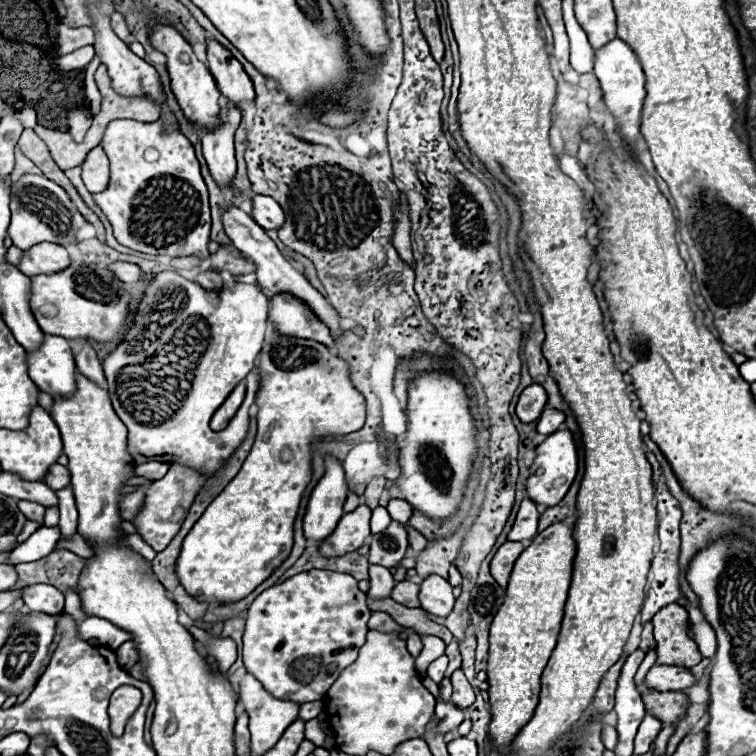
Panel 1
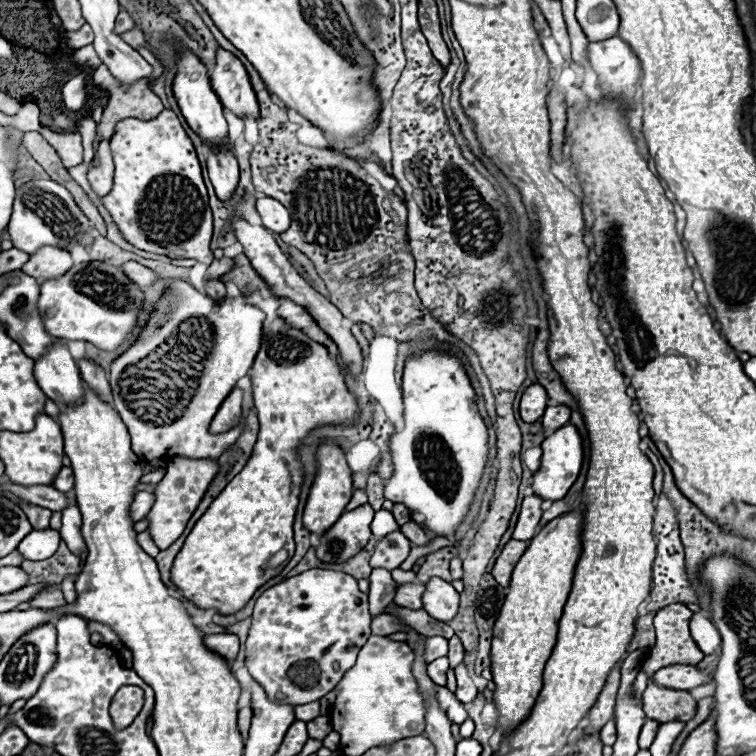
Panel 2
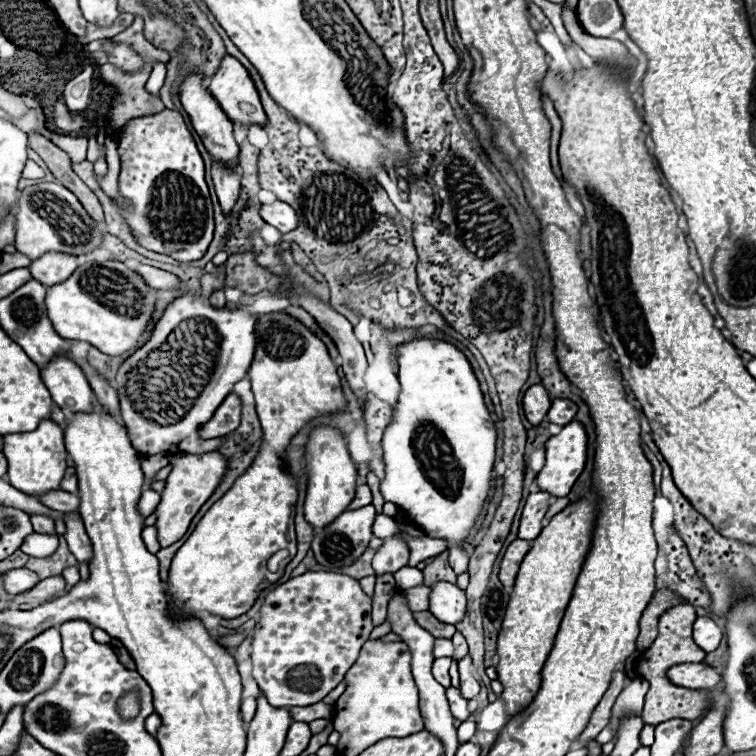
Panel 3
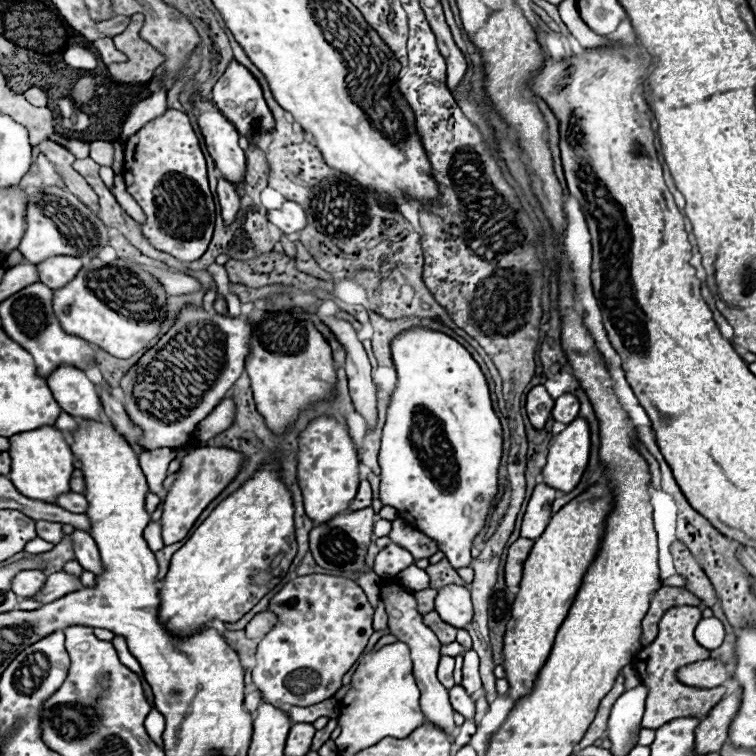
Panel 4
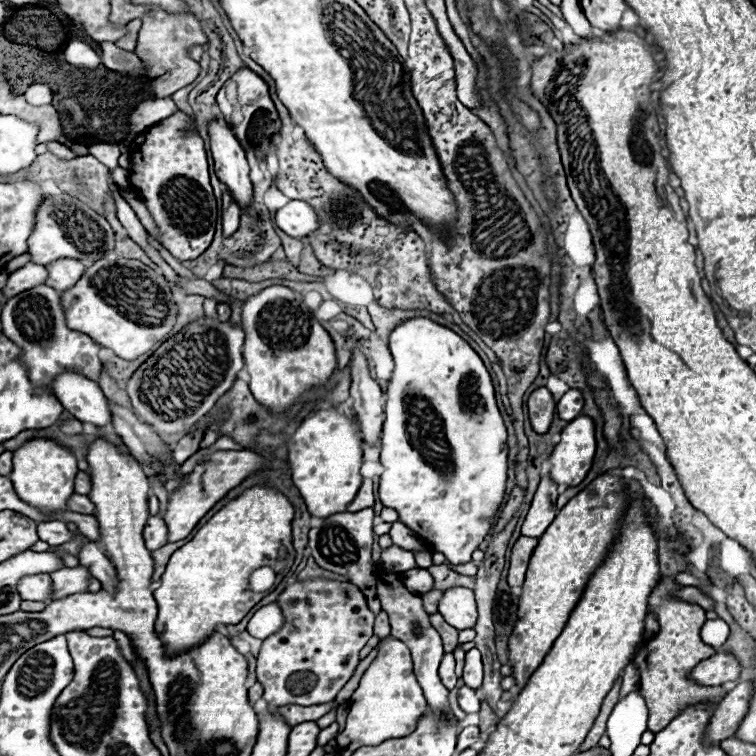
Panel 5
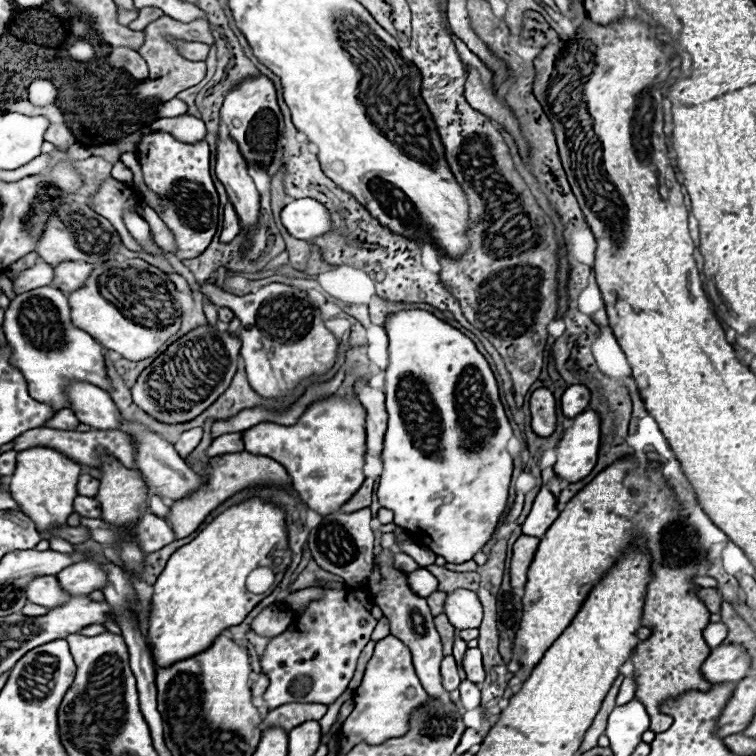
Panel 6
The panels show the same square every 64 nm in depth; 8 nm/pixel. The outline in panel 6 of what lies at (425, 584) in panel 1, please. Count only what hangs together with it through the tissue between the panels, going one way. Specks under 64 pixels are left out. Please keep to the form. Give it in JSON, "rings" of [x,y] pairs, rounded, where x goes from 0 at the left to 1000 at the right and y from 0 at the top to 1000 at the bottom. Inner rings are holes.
{"rings":[[[601,780],[587,796],[587,812],[603,833],[632,831],[638,820],[638,799],[624,780]]]}

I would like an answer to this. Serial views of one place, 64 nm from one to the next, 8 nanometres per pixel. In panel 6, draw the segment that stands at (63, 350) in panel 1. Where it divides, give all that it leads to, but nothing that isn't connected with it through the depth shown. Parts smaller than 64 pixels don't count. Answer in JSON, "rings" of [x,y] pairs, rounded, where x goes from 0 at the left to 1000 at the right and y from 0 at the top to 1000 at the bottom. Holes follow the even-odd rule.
{"rings":[[[95,505],[87,513],[87,524],[93,532],[93,542],[108,561],[116,561],[127,569],[151,569],[159,563],[146,521],[124,508]]]}

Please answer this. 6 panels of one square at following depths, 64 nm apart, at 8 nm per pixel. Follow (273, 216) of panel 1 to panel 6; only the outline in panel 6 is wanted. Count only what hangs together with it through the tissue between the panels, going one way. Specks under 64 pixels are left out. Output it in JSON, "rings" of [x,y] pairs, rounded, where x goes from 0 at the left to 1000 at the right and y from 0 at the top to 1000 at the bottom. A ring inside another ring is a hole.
{"rings":[[[397,262],[376,272],[370,291],[381,310],[394,317],[415,317],[437,302],[437,286],[431,275],[413,262]]]}

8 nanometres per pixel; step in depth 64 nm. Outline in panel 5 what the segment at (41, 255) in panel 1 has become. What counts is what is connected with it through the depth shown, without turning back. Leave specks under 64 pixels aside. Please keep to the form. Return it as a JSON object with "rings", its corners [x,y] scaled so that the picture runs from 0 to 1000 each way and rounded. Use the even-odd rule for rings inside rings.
{"rings":[[[77,341],[66,349],[61,349],[61,357],[63,357],[61,376],[69,378],[71,384],[82,386],[90,378],[101,376],[101,370],[106,370],[106,365],[111,362],[111,354],[114,352],[101,341]]]}

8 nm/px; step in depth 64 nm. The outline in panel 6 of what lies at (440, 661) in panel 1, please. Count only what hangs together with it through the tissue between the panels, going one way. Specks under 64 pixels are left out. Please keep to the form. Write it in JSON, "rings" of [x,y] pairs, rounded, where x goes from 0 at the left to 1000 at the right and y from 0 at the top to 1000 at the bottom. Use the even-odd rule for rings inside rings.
{"rings":[[[587,868],[585,881],[582,881],[582,892],[585,892],[585,905],[593,915],[606,910],[608,894],[606,894],[606,884],[603,884],[603,876],[601,876],[598,868]]]}

